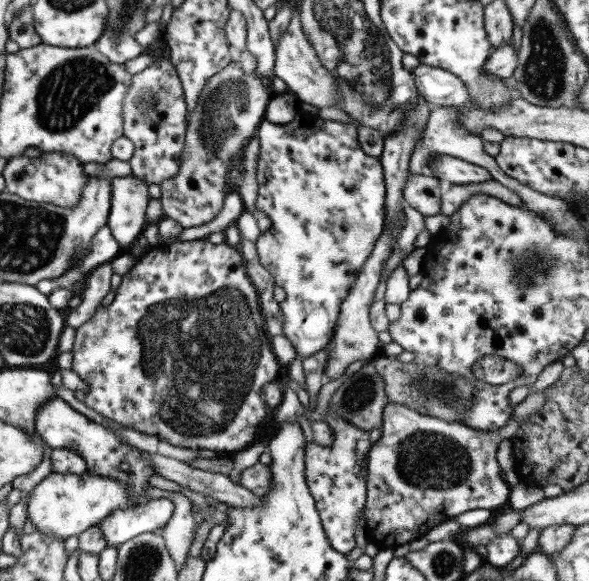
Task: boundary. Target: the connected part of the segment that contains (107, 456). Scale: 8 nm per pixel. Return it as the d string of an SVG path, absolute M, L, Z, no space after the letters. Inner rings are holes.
M57 396L38 408L35 431L41 435L46 445L52 450L65 449L81 455L90 474L111 477L121 483L123 487L128 487L135 497L133 501L135 505L149 502L148 494L151 486L148 479L155 474L154 466L146 458L143 458L145 451L126 443L123 437L116 435L112 428L91 421ZM124 461L131 465L127 472L120 470L120 465Z

